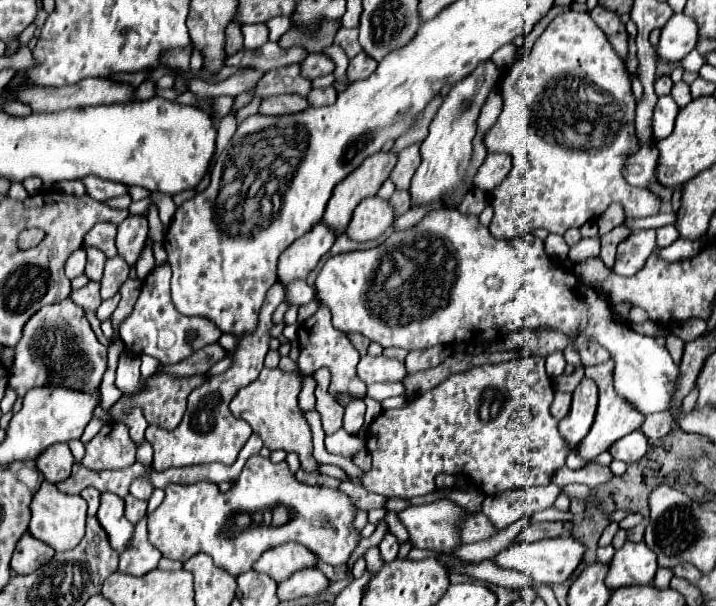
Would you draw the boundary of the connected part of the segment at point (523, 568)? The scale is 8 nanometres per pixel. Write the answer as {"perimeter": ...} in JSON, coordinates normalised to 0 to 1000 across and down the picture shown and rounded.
{"perimeter":[[[779,884],[779,888],[768,888],[768,891],[765,888],[754,891],[754,894],[712,898],[709,904],[704,904],[701,911],[696,911],[690,917],[690,931],[696,937],[729,944],[754,964],[779,964],[799,950],[799,944],[810,931],[813,917],[816,917],[816,901],[807,891],[802,891],[799,884]]]}

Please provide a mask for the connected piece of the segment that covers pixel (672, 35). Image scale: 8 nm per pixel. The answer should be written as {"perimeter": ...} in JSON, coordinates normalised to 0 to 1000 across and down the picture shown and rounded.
{"perimeter":[[[941,23],[925,46],[916,86],[927,99],[947,102],[972,76],[972,66],[975,66],[972,36],[964,26]]]}

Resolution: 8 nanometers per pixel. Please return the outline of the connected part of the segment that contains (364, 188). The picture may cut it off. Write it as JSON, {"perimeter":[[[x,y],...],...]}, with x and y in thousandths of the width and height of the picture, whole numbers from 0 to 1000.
{"perimeter":[[[528,251],[506,267],[469,314],[458,330],[458,347],[453,350],[453,373],[464,373],[469,389],[478,389],[486,376],[489,356],[503,330],[522,323],[534,300],[545,290],[545,281],[553,271],[553,254],[547,251]]]}

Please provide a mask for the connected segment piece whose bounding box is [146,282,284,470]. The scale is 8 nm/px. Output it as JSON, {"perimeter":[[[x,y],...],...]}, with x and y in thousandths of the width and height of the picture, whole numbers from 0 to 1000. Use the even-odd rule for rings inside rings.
{"perimeter":[[[385,465],[369,495],[369,505],[363,512],[363,535],[360,545],[352,551],[335,554],[332,578],[327,581],[327,604],[318,607],[313,617],[304,617],[277,637],[265,653],[263,653],[263,673],[254,690],[254,696],[243,710],[229,710],[223,703],[207,703],[204,710],[204,726],[215,739],[215,762],[212,769],[218,776],[232,776],[237,769],[268,769],[268,766],[291,766],[291,762],[310,762],[310,766],[324,766],[344,733],[344,726],[352,716],[352,706],[346,696],[332,693],[324,686],[318,677],[321,660],[327,650],[338,640],[355,630],[369,604],[369,587],[377,578],[377,545],[383,538],[380,518],[388,508],[388,502],[397,495],[397,472]]]}

